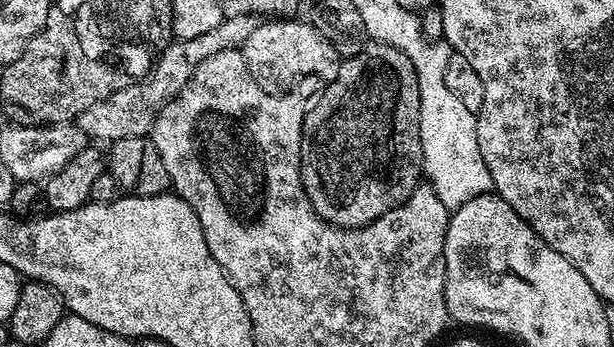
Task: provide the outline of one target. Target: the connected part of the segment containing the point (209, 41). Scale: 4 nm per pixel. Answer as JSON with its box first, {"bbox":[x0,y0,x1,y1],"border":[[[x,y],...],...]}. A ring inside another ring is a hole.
{"bbox":[75,17,243,141],"border":[[[226,17],[221,20],[219,25],[215,25],[215,29],[203,33],[203,37],[191,37],[170,42],[170,47],[162,55],[160,52],[152,60],[149,72],[138,83],[132,83],[111,93],[103,101],[95,101],[95,105],[91,105],[91,109],[83,109],[83,113],[77,116],[75,125],[90,140],[112,141],[136,135],[148,136],[153,130],[157,114],[164,109],[170,99],[176,97],[184,89],[187,81],[193,78],[194,69],[200,63],[207,61],[207,57],[211,57],[215,53],[242,46],[243,35],[242,32],[237,32],[237,23],[236,18]]]}

